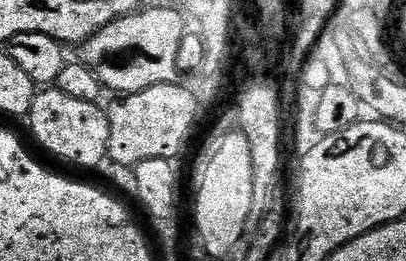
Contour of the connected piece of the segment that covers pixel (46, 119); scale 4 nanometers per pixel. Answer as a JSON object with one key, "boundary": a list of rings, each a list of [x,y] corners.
{"boundary":[[[42,89],[35,94],[30,106],[30,131],[35,141],[56,158],[75,163],[78,167],[98,167],[107,162],[110,153],[108,114],[100,108],[98,103],[79,101],[77,97],[68,97],[68,93],[57,89]]]}

